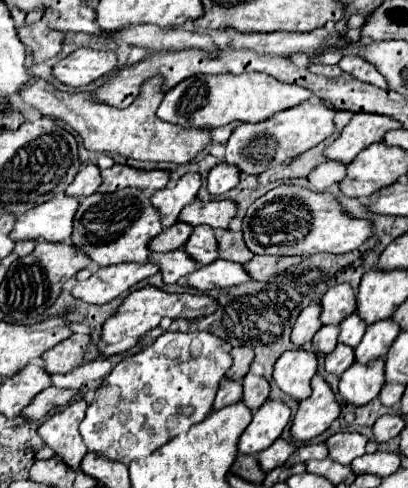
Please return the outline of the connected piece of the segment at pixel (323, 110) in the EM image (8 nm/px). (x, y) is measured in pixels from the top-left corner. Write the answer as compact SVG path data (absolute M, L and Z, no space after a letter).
M303 102L275 114L265 122L241 124L233 130L231 138L225 144L225 162L235 164L245 174L261 174L273 164L283 162L287 156L299 156L331 136L335 130L335 114L337 110L325 102Z

